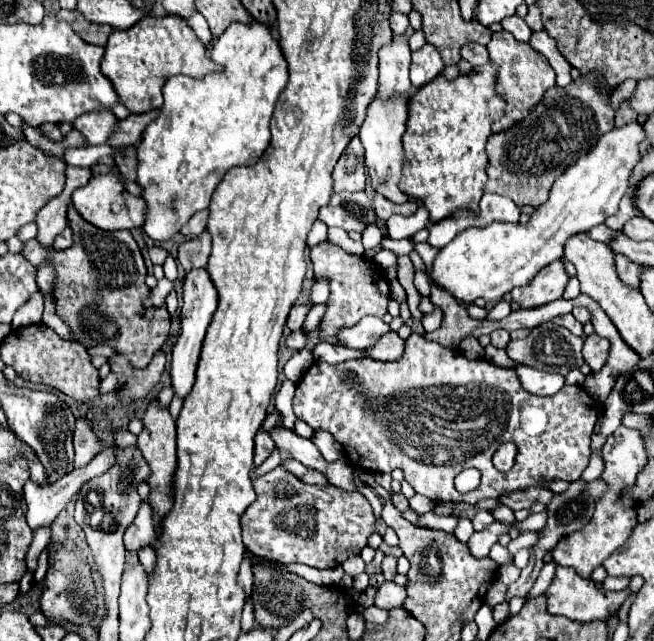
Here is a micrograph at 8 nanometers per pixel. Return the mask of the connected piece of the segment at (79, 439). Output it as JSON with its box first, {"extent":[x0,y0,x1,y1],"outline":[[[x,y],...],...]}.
{"extent":[73,416,103,468],"outline":[[[81,416],[77,420],[77,428],[75,428],[75,434],[73,434],[73,444],[75,444],[75,468],[85,466],[99,450],[103,450],[103,444],[95,434],[93,424],[85,416]]]}

